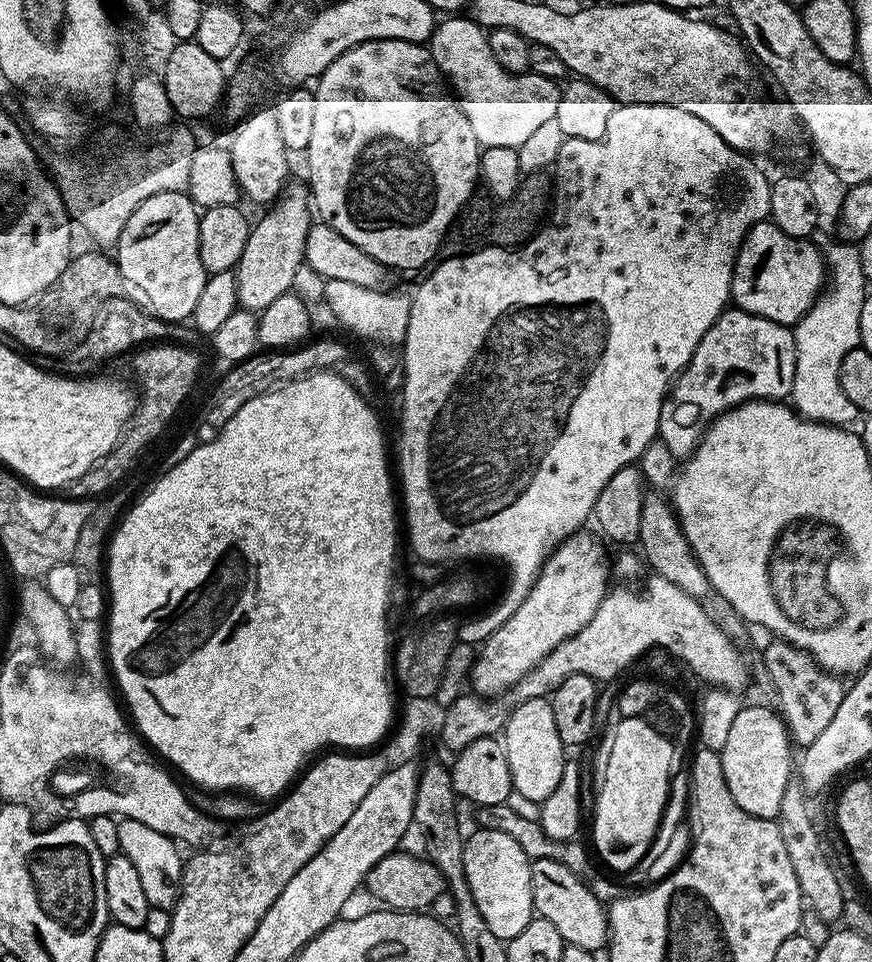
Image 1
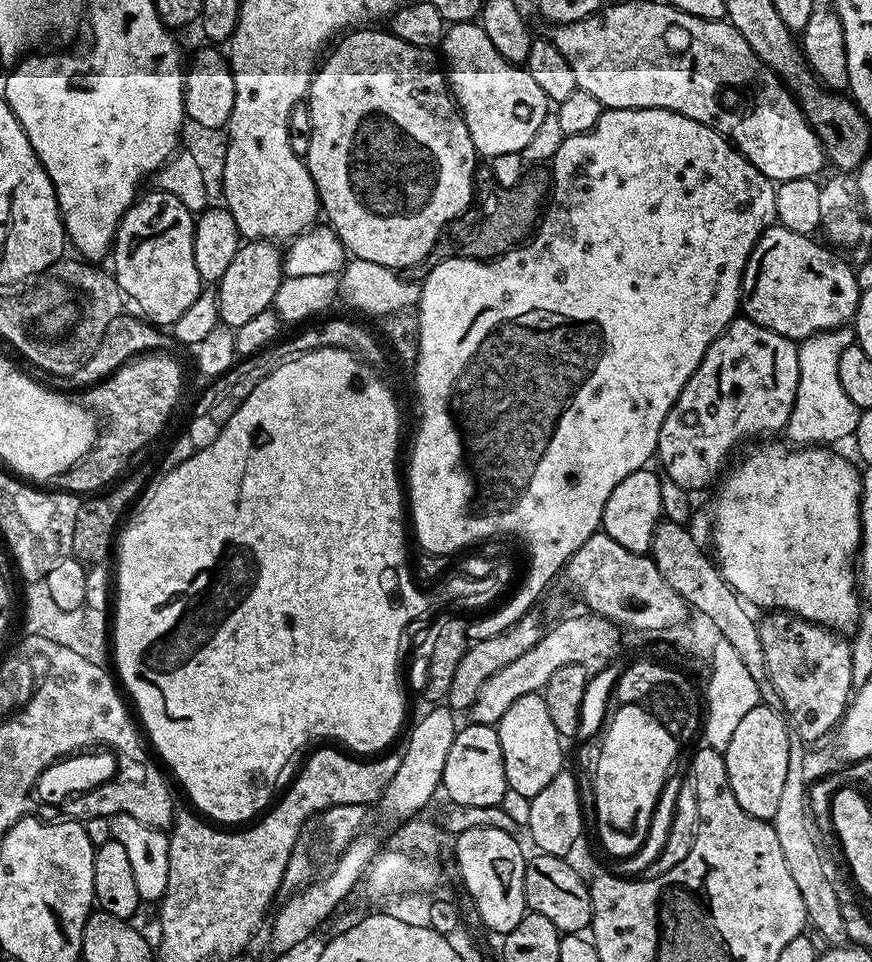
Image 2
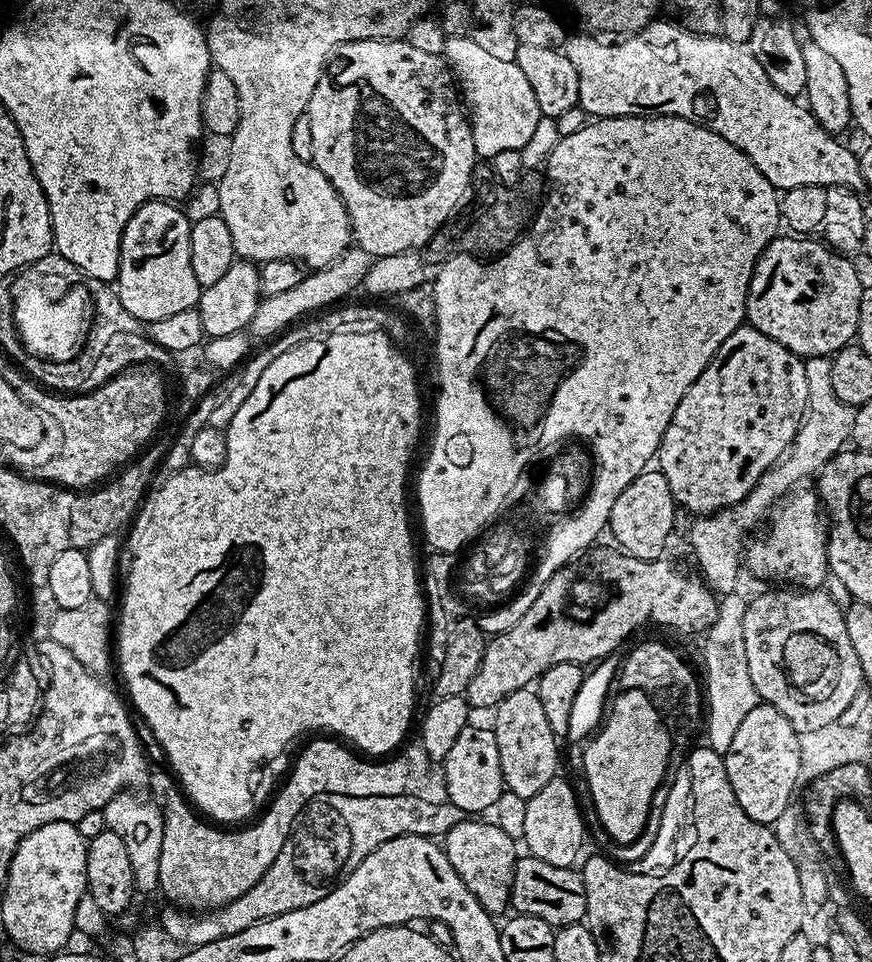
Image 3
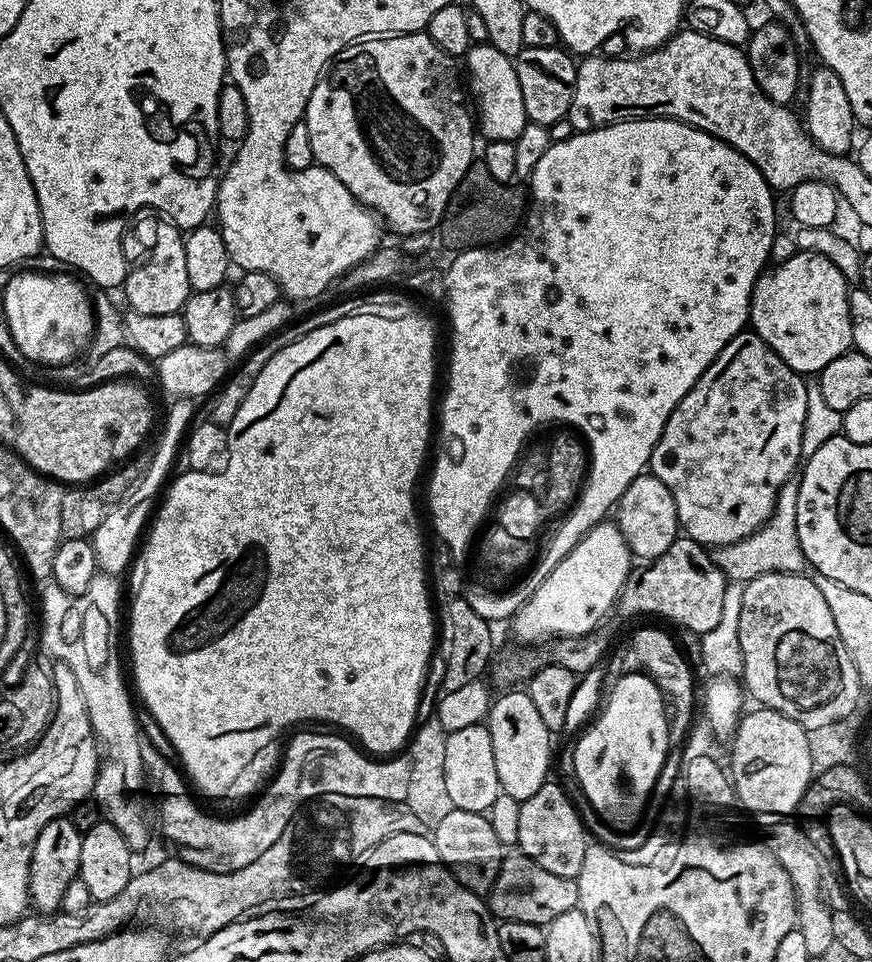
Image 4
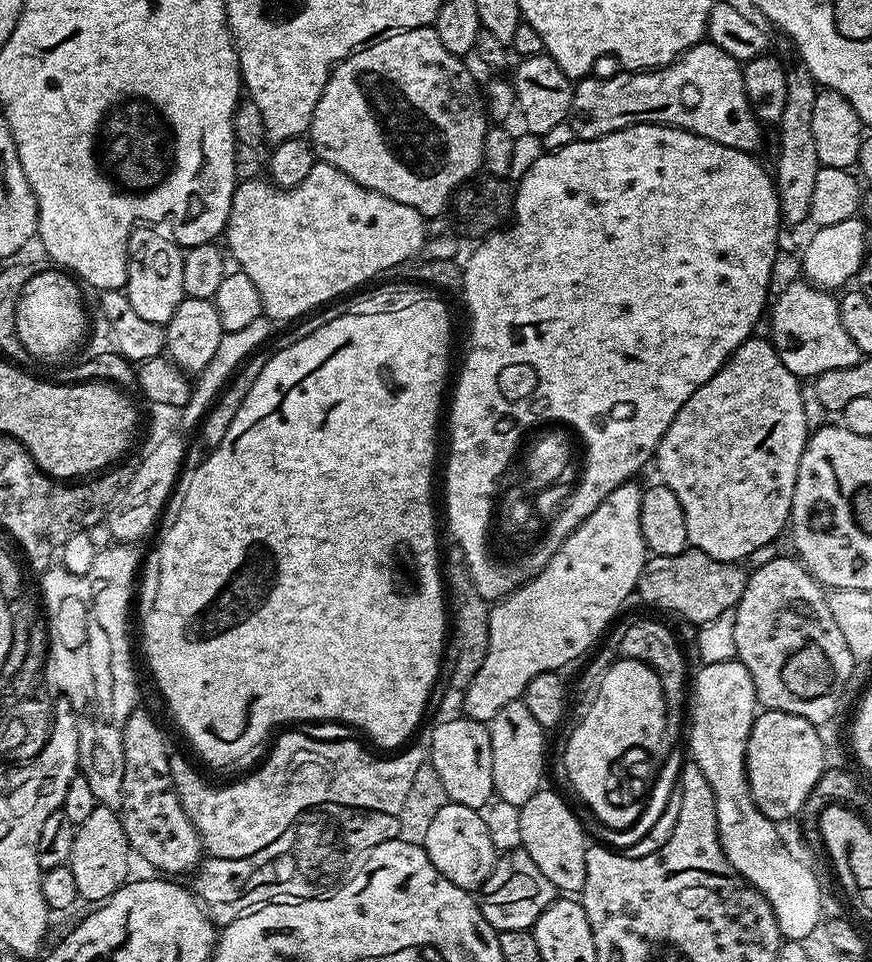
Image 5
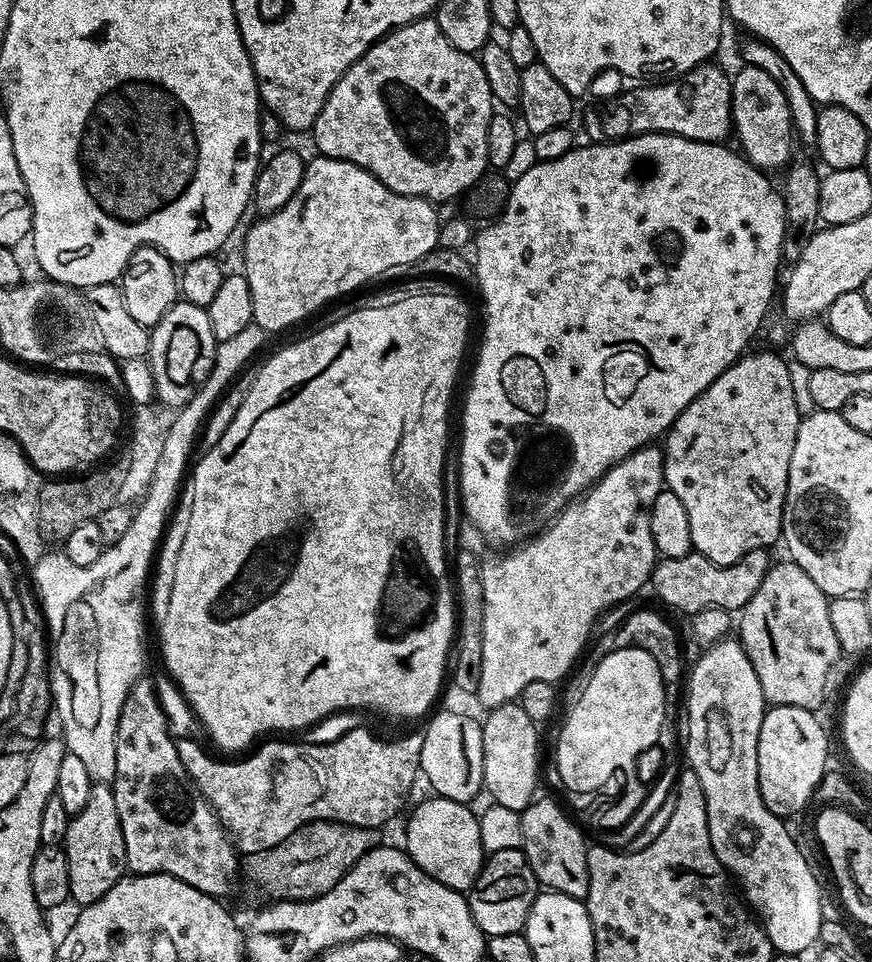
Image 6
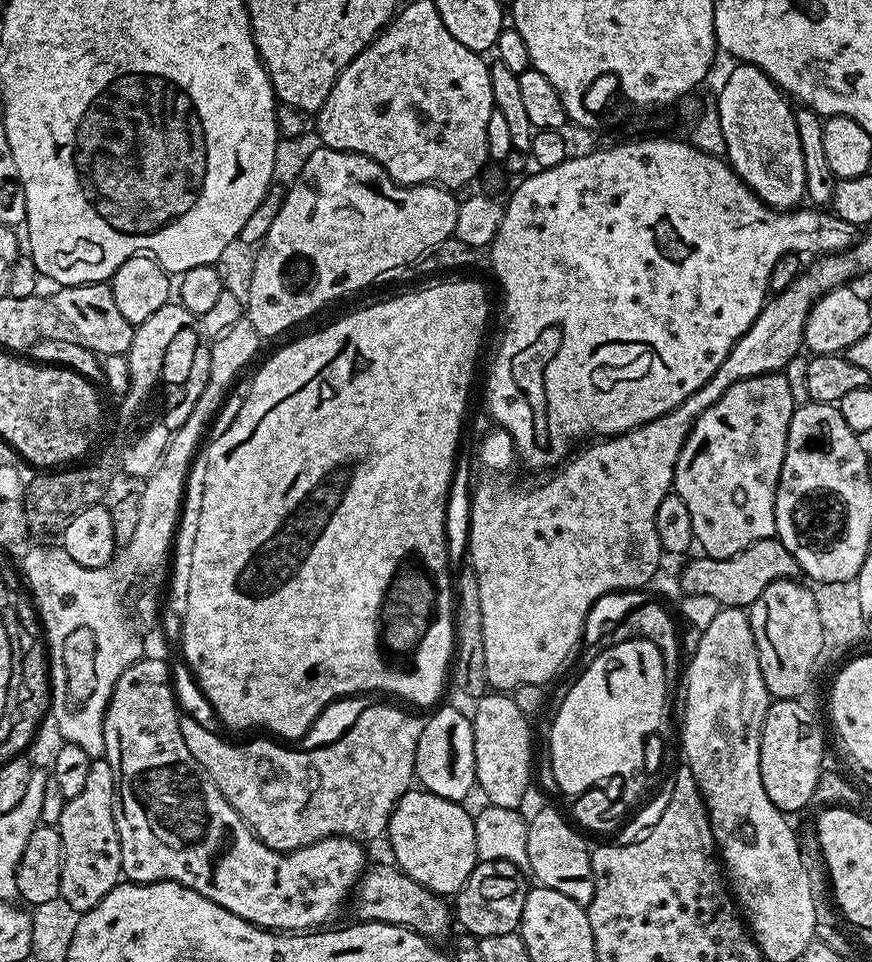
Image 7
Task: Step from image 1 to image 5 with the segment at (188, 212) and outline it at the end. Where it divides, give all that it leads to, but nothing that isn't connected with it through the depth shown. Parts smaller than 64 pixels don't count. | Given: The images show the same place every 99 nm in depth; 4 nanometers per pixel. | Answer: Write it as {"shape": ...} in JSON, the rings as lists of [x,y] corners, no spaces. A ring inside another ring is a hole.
{"shape":[[[137,226],[128,236],[128,283],[126,295],[138,318],[168,325],[174,310],[186,297],[182,286],[184,252],[171,235],[155,232],[152,226]]]}

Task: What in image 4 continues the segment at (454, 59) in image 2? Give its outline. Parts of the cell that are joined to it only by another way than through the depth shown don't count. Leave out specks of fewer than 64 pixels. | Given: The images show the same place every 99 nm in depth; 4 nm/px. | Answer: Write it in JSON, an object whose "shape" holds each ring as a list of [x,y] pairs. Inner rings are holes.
{"shape":[[[473,43],[466,53],[467,60],[466,80],[470,85],[471,95],[472,92],[476,95],[474,108],[478,113],[479,135],[485,141],[516,141],[518,134],[522,134],[522,130],[530,121],[526,114],[526,105],[522,102],[522,86],[518,86],[518,74],[513,57],[502,54],[502,50],[498,50],[493,44]]]}

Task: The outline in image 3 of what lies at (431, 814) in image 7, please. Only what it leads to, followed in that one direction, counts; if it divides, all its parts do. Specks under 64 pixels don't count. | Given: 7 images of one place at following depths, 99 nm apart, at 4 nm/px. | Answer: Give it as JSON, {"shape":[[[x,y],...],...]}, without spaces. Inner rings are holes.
{"shape":[[[466,818],[443,836],[442,847],[450,866],[454,866],[470,894],[478,898],[486,911],[499,914],[509,907],[514,866],[518,859],[517,841],[511,840],[495,822],[488,821],[487,824],[484,818]]]}

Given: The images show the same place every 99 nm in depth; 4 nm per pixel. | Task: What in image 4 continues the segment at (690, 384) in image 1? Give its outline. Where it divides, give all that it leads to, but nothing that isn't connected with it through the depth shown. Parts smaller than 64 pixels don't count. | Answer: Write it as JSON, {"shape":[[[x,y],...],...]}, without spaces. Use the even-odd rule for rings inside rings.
{"shape":[[[745,330],[738,333],[730,342],[726,342],[726,346],[720,351],[718,358],[714,358],[714,362],[710,362],[710,366],[702,374],[702,378],[698,378],[698,382],[694,382],[694,386],[686,394],[686,398],[682,398],[678,402],[678,406],[670,414],[670,418],[662,430],[660,440],[652,451],[651,475],[658,477],[665,484],[666,490],[670,490],[670,498],[674,498],[674,506],[678,510],[683,535],[715,550],[746,539],[772,517],[772,512],[776,508],[776,499],[782,490],[782,486],[787,480],[793,479],[802,460],[800,447],[802,446],[802,430],[806,422],[807,405],[808,384],[805,377],[801,373],[795,372],[790,366],[786,366],[786,362],[782,362],[782,358],[778,358],[778,354],[774,354],[774,350],[770,350],[768,343],[759,334]]]}

